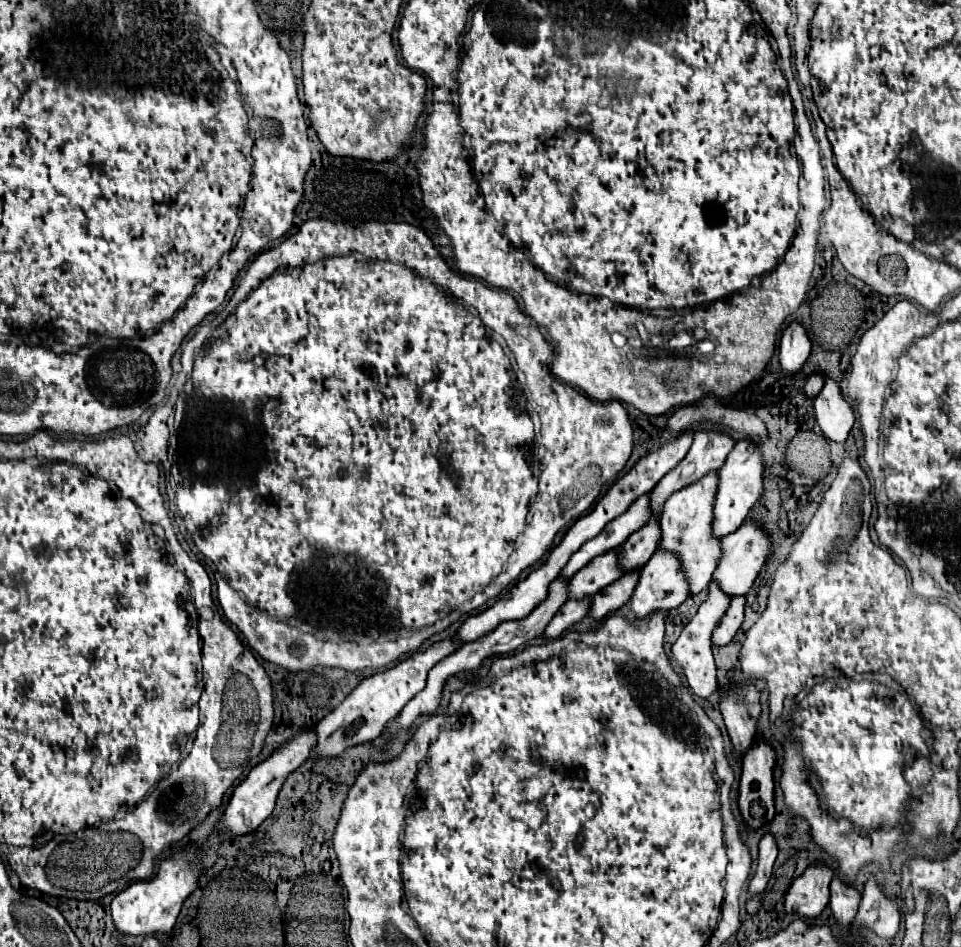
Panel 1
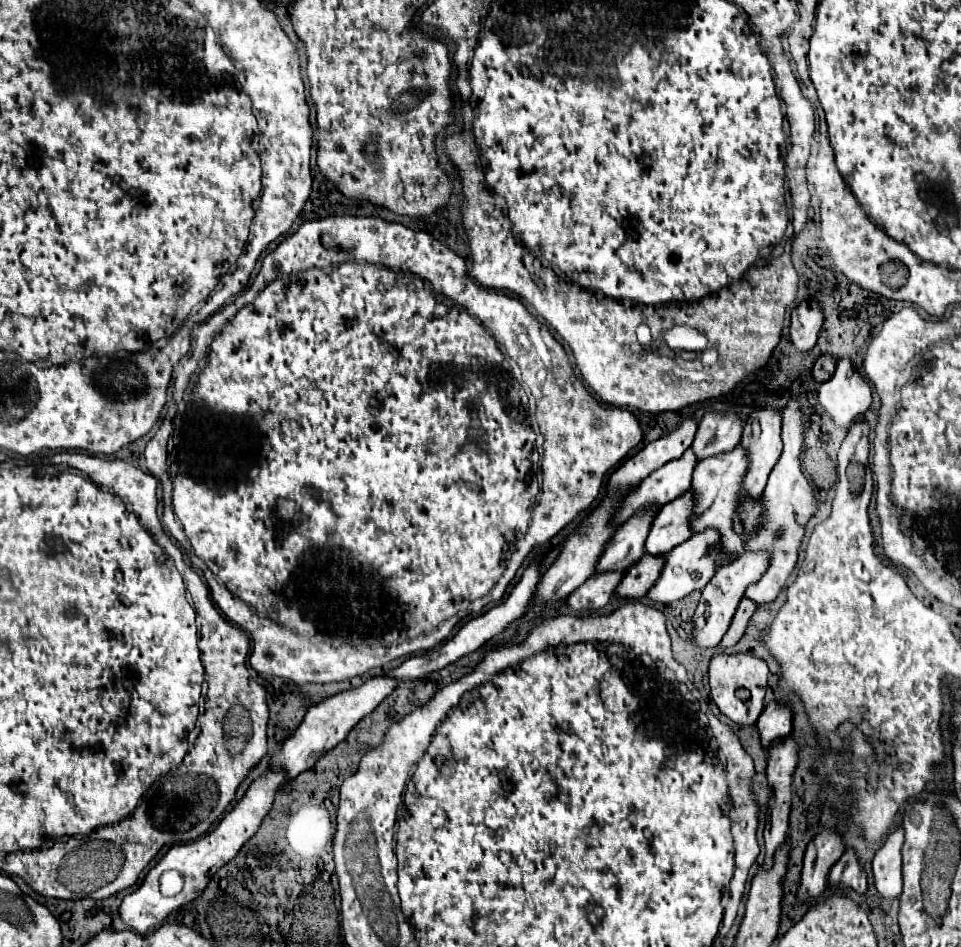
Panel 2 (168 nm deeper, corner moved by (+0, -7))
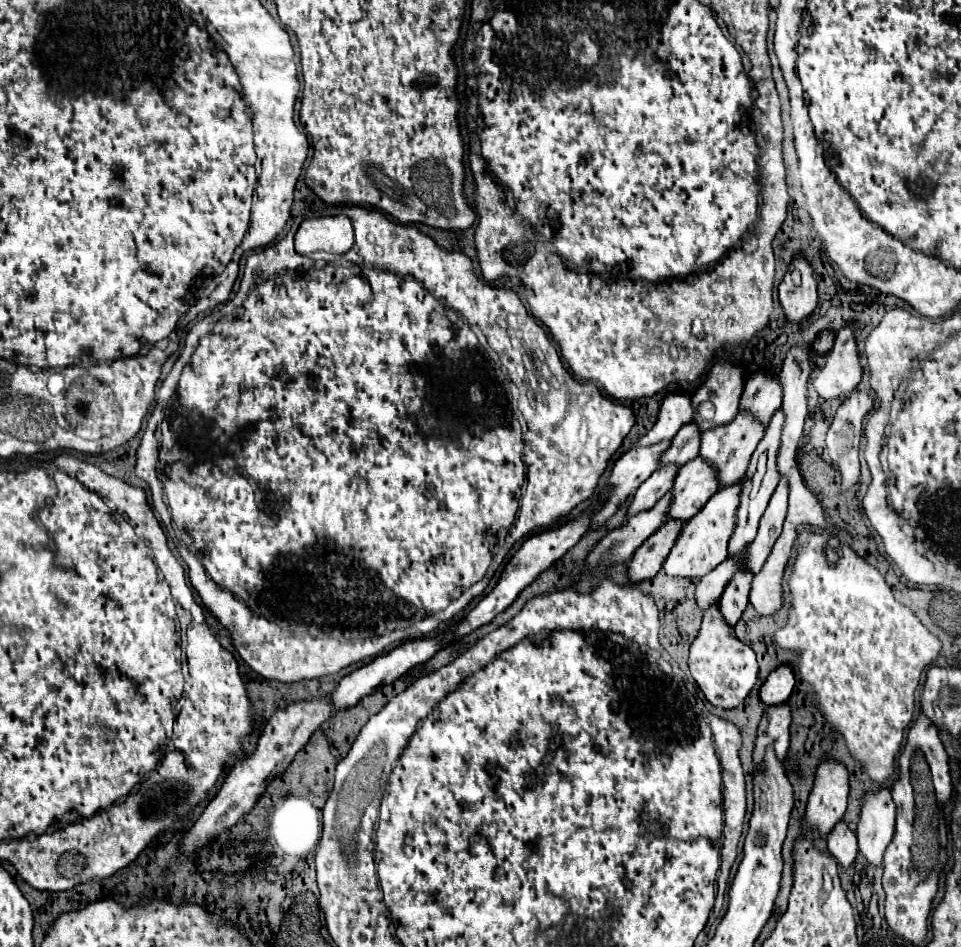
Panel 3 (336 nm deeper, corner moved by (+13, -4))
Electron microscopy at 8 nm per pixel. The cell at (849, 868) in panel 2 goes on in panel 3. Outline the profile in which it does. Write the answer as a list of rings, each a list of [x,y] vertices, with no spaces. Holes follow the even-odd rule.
[[[840,821],[832,833],[828,835],[828,853],[838,861],[838,865],[848,871],[858,855],[858,843],[856,843],[856,835],[846,827],[844,821]]]

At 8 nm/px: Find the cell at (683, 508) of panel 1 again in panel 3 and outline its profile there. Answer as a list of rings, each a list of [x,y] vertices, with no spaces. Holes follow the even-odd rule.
[[[738,413],[734,421],[730,421],[724,427],[714,427],[712,431],[706,431],[702,435],[702,443],[700,443],[700,457],[710,463],[716,473],[718,473],[718,487],[730,487],[736,485],[736,481],[742,479],[746,467],[748,467],[748,459],[752,457],[752,451],[756,449],[756,443],[760,443],[760,439],[764,437],[764,427],[760,423],[756,423],[756,419],[752,419],[748,413]]]

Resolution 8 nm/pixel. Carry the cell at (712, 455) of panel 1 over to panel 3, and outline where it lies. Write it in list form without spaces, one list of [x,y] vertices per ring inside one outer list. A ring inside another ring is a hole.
[[[716,363],[708,371],[706,383],[696,391],[692,397],[694,407],[698,407],[702,401],[710,401],[716,411],[712,419],[702,419],[694,411],[694,423],[698,425],[698,431],[710,431],[712,427],[720,427],[730,423],[738,415],[738,401],[744,389],[744,375],[740,367],[732,367],[726,363]]]

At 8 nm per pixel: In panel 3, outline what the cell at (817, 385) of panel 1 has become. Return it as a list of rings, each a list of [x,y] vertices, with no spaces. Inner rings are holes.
[[[822,331],[818,337],[816,337],[816,341],[812,343],[812,353],[816,353],[816,355],[826,355],[830,349],[832,349],[832,343],[834,343],[834,333],[830,333],[830,331]]]

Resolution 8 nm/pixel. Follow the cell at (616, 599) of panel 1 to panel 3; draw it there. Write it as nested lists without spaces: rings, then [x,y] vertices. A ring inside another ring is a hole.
[[[668,521],[636,549],[632,561],[628,563],[630,583],[640,583],[656,577],[664,559],[668,557],[668,551],[672,549],[672,543],[680,535],[680,529],[682,529],[680,521]]]

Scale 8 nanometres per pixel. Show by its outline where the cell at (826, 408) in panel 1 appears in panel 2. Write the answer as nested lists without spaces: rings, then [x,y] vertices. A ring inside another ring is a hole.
[[[841,358],[837,362],[835,374],[819,386],[819,402],[825,408],[825,412],[831,416],[831,420],[837,426],[849,426],[853,424],[859,416],[865,414],[865,410],[871,406],[871,388],[867,380],[853,368],[849,358]]]

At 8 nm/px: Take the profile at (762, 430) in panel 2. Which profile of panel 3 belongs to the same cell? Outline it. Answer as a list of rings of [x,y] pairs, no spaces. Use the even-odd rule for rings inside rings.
[[[768,371],[754,373],[740,397],[740,411],[750,413],[762,425],[768,425],[768,419],[772,419],[780,405],[782,389],[778,385],[778,379]]]

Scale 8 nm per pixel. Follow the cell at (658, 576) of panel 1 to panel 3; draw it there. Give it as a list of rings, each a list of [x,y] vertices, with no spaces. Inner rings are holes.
[[[740,483],[732,487],[724,487],[716,491],[710,501],[698,511],[680,531],[678,541],[674,543],[670,555],[666,557],[662,571],[668,577],[704,577],[712,569],[716,569],[726,557],[728,557],[728,539],[734,531],[734,517],[738,509],[738,499],[740,495]]]

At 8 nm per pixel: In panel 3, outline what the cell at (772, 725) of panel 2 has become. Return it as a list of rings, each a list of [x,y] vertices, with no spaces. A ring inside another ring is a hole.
[[[782,665],[776,671],[772,671],[764,681],[764,685],[760,687],[760,701],[764,705],[788,703],[792,687],[794,687],[794,673],[788,665]]]

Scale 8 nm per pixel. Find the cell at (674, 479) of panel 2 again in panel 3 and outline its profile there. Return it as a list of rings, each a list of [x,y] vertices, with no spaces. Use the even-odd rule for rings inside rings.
[[[688,423],[672,439],[672,445],[660,457],[658,467],[666,467],[670,463],[682,467],[684,463],[688,463],[688,461],[692,461],[692,459],[698,457],[698,447],[700,447],[700,433],[698,433],[698,429],[696,429],[694,423]]]

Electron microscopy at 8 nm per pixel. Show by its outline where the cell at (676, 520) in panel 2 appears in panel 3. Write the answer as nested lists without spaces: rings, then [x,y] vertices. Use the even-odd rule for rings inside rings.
[[[700,457],[686,463],[672,485],[672,503],[668,507],[668,519],[686,523],[704,507],[704,503],[718,491],[716,471]]]

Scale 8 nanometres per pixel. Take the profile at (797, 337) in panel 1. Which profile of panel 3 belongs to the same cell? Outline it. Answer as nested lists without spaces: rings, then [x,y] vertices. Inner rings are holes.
[[[796,257],[790,269],[786,271],[778,287],[778,297],[784,315],[792,325],[798,325],[816,309],[816,279],[812,267],[804,257]]]

